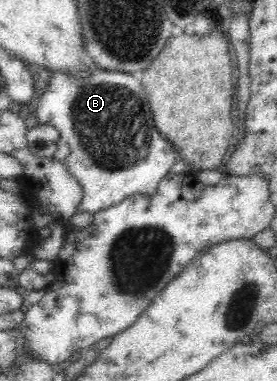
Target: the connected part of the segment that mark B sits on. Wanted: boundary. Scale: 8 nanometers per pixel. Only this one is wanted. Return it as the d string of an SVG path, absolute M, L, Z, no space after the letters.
M90 66L87 70L87 75L70 77L70 73L66 73L64 69L49 69L51 77L45 93L39 97L35 117L39 124L53 126L68 143L69 153L62 162L79 182L82 195L79 207L75 211L94 214L99 209L117 205L131 195L152 196L157 191L159 182L178 159L173 146L155 128L148 97L141 81L131 73L99 70L96 66Z

